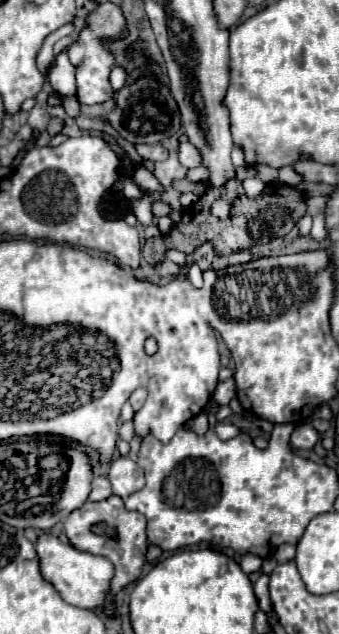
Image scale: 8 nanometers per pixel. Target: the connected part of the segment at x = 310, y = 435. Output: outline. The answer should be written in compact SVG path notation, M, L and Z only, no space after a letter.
M301 425L291 435L291 445L295 449L313 449L313 445L321 439L319 431L313 425Z

